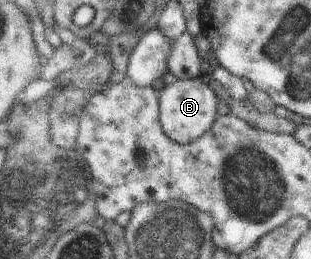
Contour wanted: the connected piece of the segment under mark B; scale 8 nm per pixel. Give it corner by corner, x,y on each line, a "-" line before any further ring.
202,77
189,80
178,80
163,90
160,98
162,108
162,125
165,132
182,145
191,145
200,141
215,125
220,117
217,114
219,99
222,95
217,85
203,82

